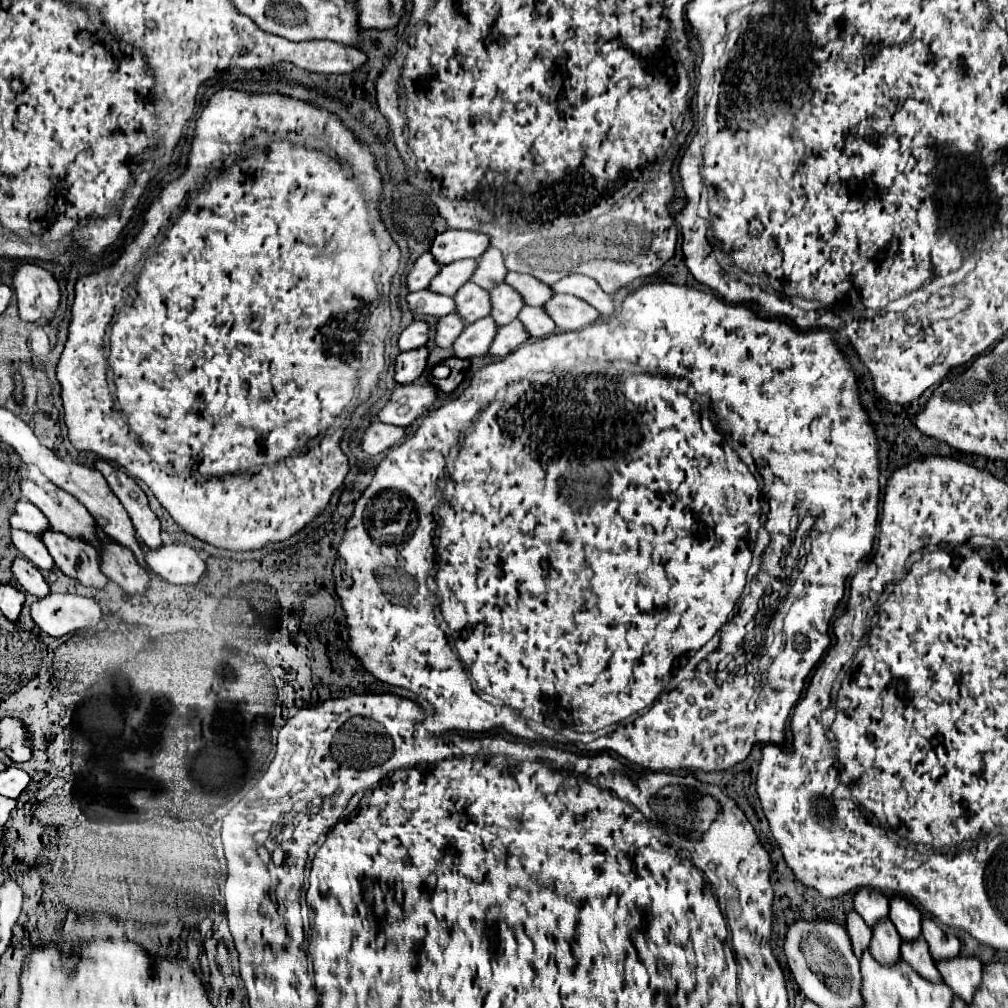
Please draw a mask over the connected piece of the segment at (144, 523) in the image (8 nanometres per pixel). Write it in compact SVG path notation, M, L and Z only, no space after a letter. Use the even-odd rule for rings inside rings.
M96 460L94 466L102 472L102 476L106 478L110 490L118 496L118 500L122 502L124 510L128 512L136 534L142 542L146 542L150 548L158 548L162 544L160 538L160 522L156 518L156 514L150 510L146 494L142 492L142 488L136 484L134 478L130 478L124 470L120 470L118 466L104 462L104 460Z

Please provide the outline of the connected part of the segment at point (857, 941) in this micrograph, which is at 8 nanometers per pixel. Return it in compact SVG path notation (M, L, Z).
M848 912L844 928L848 930L850 942L852 942L852 952L860 958L862 952L868 948L870 938L872 938L872 930L864 924L864 920L856 914L856 912Z

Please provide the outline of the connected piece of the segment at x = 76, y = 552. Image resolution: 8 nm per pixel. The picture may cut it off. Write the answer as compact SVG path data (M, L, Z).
M52 528L44 530L42 542L64 574L80 580L88 588L104 588L108 578L100 572L100 556L94 546L68 538Z

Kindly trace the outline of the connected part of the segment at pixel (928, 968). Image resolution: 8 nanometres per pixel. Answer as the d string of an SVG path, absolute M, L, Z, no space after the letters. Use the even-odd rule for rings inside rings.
M916 938L912 942L902 942L900 956L904 962L908 962L924 980L928 982L942 982L940 972L934 966L934 960L928 952L928 944L922 938Z

